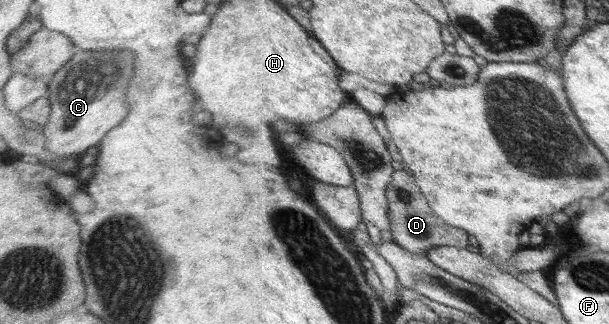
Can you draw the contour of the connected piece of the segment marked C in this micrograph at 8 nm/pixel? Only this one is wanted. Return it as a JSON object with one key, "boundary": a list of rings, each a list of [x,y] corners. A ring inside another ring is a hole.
{"boundary":[[[79,50],[52,74],[46,84],[50,114],[40,133],[45,140],[45,151],[63,157],[81,156],[121,122],[127,114],[123,94],[125,82],[131,76],[132,60],[132,54],[122,50]]]}

